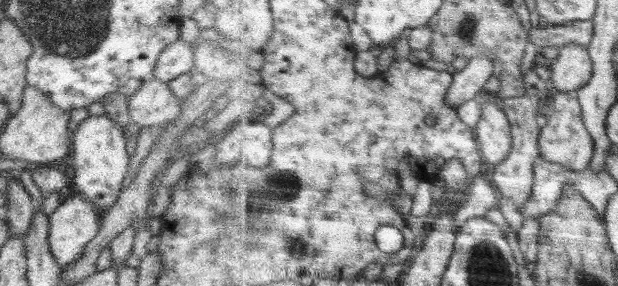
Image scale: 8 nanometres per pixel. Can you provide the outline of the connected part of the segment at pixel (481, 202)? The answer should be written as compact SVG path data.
M489 173L480 174L471 178L471 189L465 204L456 211L459 231L469 219L485 217L488 211L501 207L503 198L492 183Z

